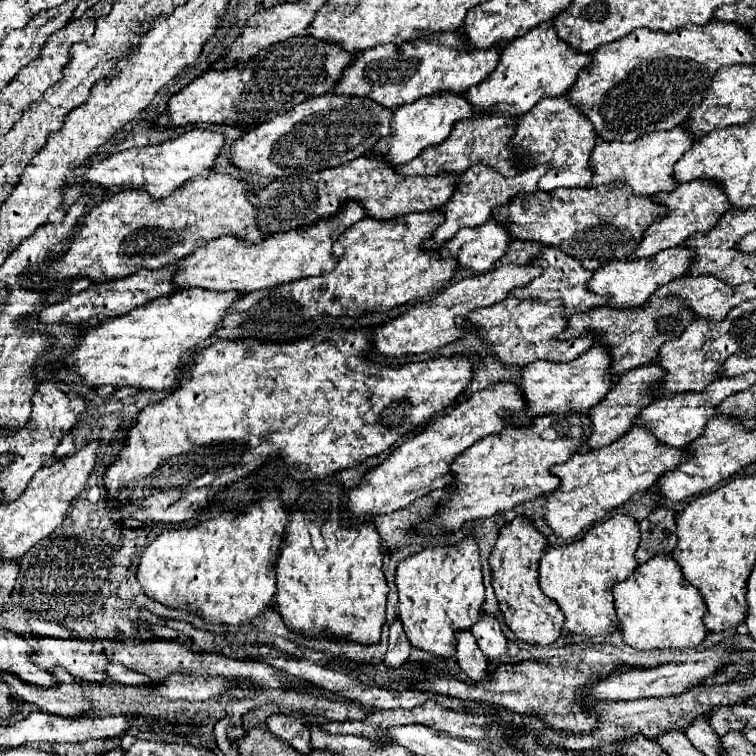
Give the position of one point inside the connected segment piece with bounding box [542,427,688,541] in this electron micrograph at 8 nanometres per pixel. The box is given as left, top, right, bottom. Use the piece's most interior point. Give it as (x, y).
(592, 483)

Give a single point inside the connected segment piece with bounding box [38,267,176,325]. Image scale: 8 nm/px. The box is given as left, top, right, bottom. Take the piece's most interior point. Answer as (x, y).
(101, 300)

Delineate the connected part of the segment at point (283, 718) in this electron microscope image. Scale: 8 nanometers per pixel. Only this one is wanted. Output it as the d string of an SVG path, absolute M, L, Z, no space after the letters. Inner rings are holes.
M272 715L268 717L268 729L278 735L282 741L290 743L298 753L310 755L314 749L310 745L310 731L308 727L298 719L290 715Z

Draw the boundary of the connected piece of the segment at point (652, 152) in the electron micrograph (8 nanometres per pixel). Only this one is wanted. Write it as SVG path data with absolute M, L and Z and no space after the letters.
M676 127L670 131L658 131L652 135L644 135L634 143L598 143L590 155L590 167L594 171L592 185L612 185L612 183L626 183L632 187L636 197L652 197L656 193L670 193L678 187L672 175L674 163L690 149L692 137L684 127Z

